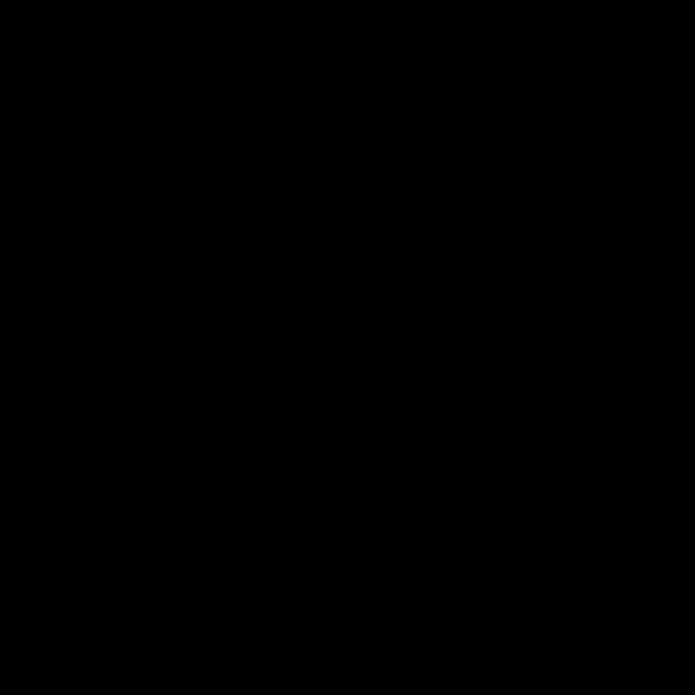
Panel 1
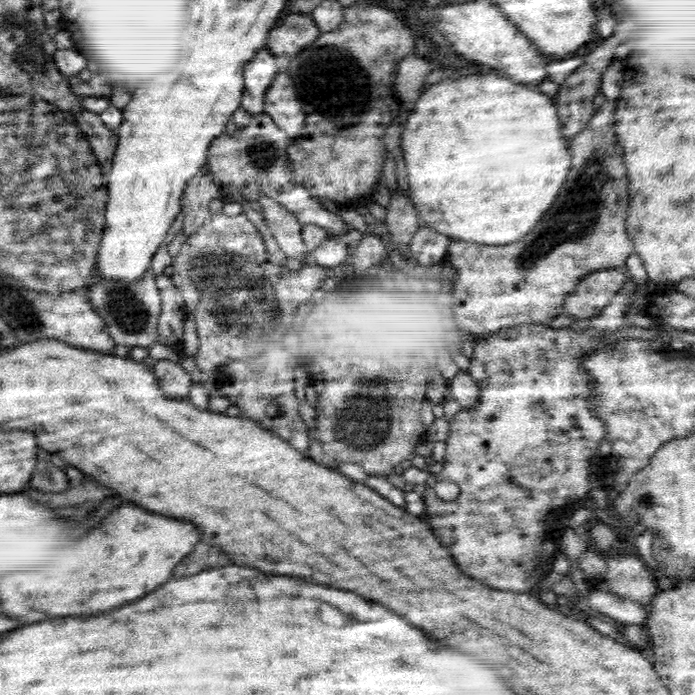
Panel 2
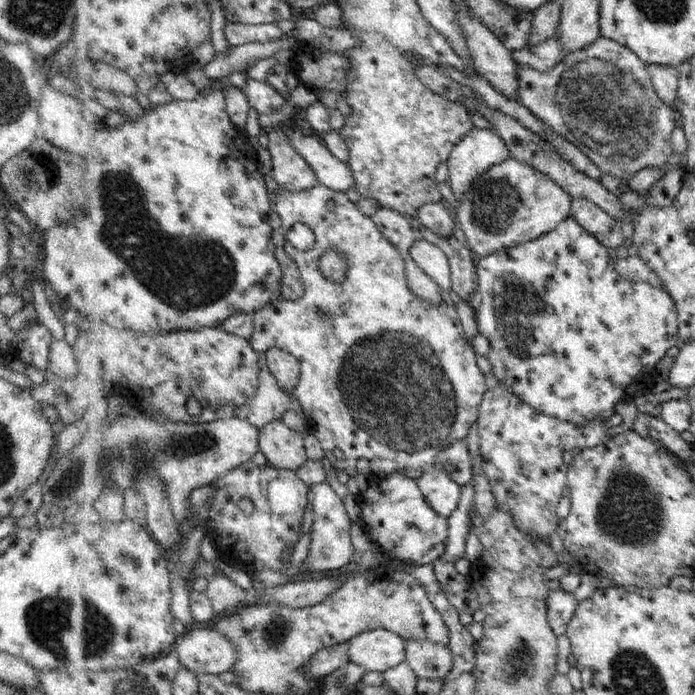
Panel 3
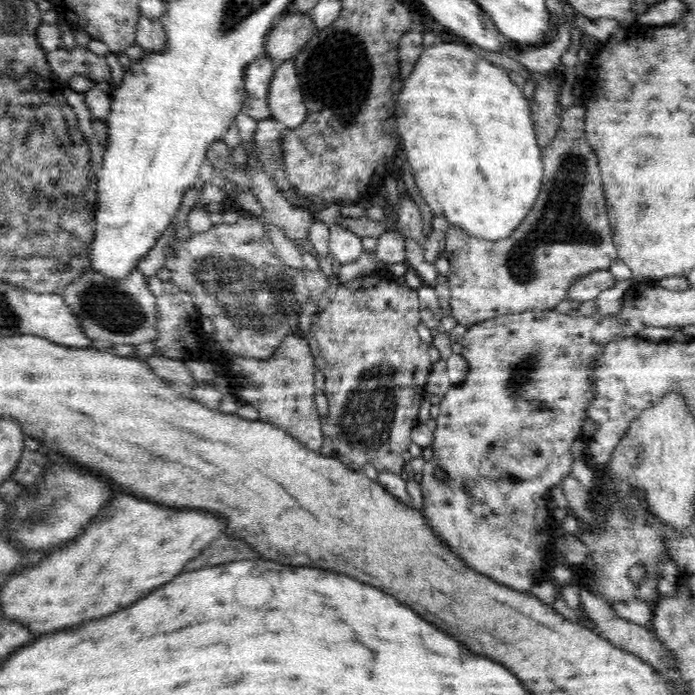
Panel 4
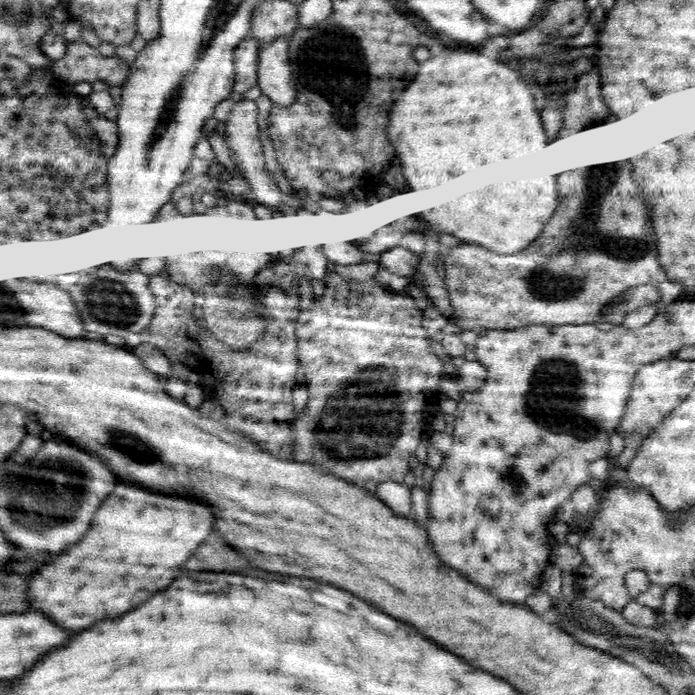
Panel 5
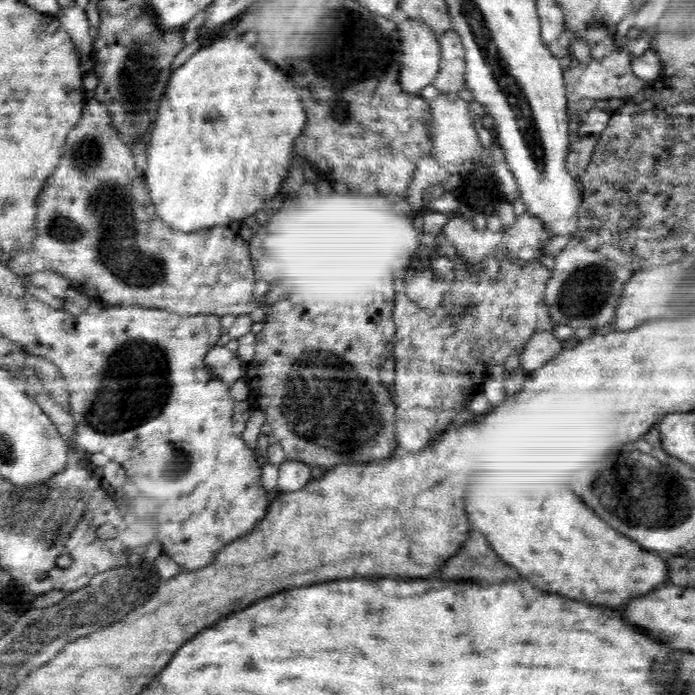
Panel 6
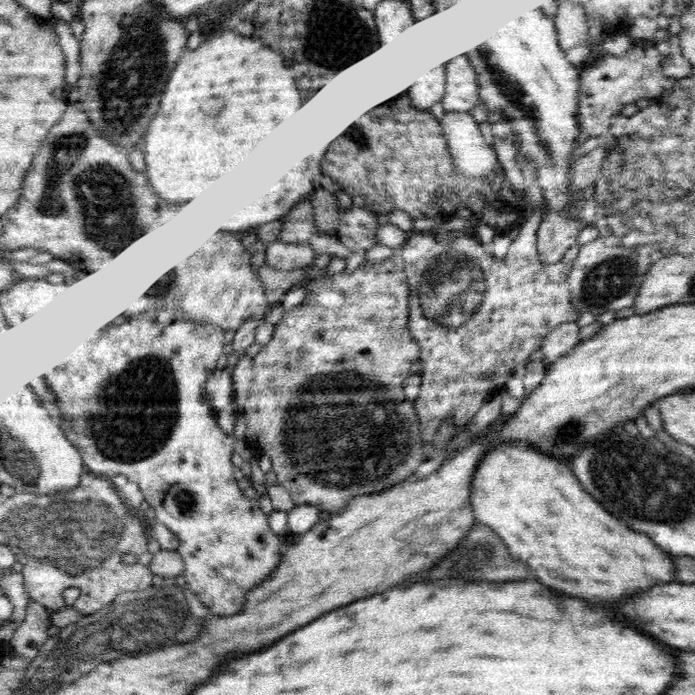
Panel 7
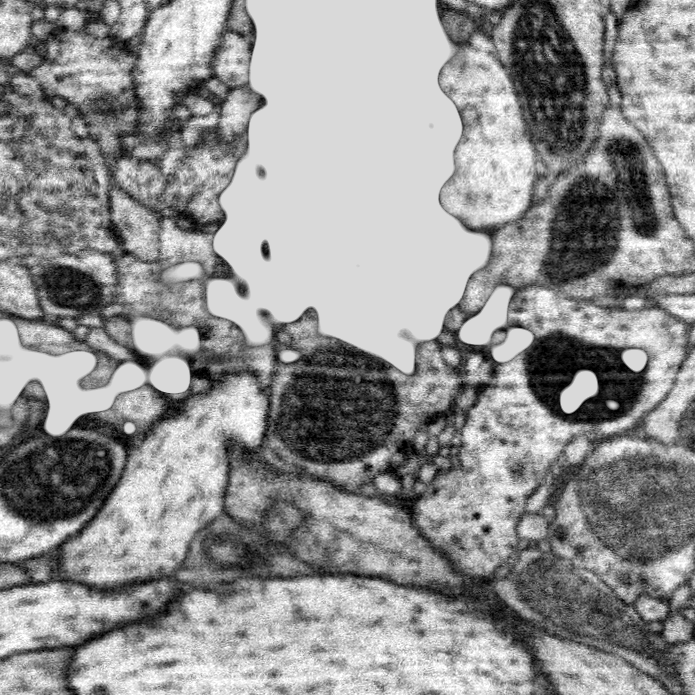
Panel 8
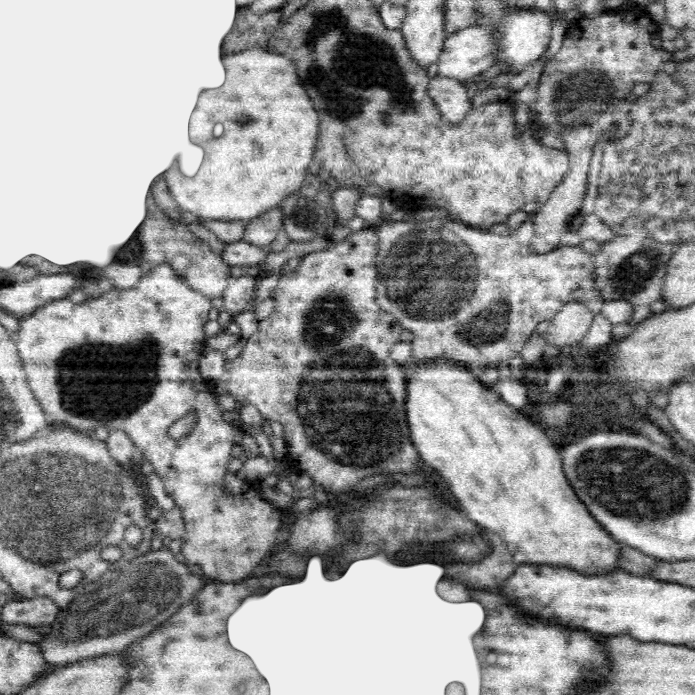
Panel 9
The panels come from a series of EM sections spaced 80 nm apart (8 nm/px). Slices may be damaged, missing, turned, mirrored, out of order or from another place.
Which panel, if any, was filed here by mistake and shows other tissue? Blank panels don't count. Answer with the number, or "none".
3

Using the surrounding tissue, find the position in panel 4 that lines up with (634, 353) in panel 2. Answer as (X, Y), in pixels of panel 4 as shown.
(611, 342)

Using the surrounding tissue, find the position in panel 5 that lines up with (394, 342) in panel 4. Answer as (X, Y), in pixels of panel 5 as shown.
(395, 349)

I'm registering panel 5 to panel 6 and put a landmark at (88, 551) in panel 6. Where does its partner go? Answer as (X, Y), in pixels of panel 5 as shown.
(609, 566)

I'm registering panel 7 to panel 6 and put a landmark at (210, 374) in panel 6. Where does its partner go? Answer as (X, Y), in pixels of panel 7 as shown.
(211, 408)

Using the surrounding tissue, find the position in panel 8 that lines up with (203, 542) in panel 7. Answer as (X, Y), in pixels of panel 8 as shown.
(500, 506)

